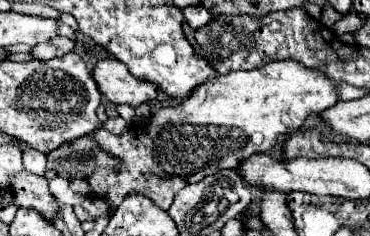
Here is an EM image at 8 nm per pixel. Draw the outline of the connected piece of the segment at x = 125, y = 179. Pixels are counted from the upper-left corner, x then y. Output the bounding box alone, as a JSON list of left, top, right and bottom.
[87,59,337,211]

